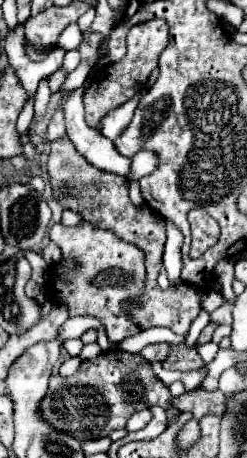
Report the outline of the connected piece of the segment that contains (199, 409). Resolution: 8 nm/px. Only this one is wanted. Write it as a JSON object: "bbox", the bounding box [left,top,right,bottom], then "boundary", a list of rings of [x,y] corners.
{"bbox":[175,391,227,419],"boundary":[[[187,391],[179,399],[175,399],[175,405],[181,411],[191,411],[197,419],[205,415],[217,415],[221,419],[225,413],[225,401],[227,397],[221,391],[215,391],[215,393]]]}

